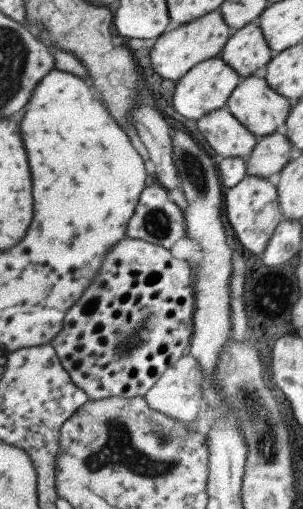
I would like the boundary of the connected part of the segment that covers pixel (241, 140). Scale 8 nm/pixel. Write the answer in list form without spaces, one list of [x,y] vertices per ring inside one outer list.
[[[220,108],[197,119],[197,129],[219,157],[246,159],[258,137],[247,131],[234,115]]]

